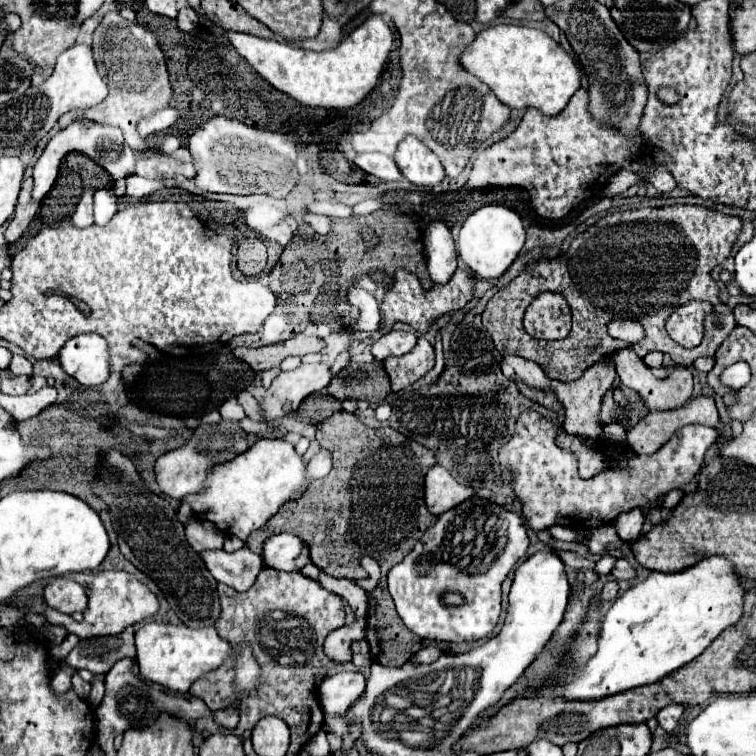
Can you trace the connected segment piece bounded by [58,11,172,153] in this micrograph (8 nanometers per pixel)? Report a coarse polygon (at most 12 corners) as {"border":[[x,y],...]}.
{"border":[[118,11],[92,39],[96,67],[110,93],[79,116],[120,127],[136,153],[144,115],[172,99],[156,37]]}

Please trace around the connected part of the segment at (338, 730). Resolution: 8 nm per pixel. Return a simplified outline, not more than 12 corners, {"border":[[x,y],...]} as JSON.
{"border":[[326,715],[324,721],[332,733],[342,737],[348,731],[342,715]]}

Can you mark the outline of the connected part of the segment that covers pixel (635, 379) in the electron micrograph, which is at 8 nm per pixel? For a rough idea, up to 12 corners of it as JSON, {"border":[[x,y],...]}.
{"border":[[634,349],[614,355],[624,387],[650,411],[682,407],[692,395],[692,371],[676,367],[656,379]]}

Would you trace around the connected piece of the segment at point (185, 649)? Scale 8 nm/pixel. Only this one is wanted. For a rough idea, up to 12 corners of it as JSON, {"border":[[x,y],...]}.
{"border":[[144,623],[140,673],[172,691],[214,671],[232,647],[214,627]]}

